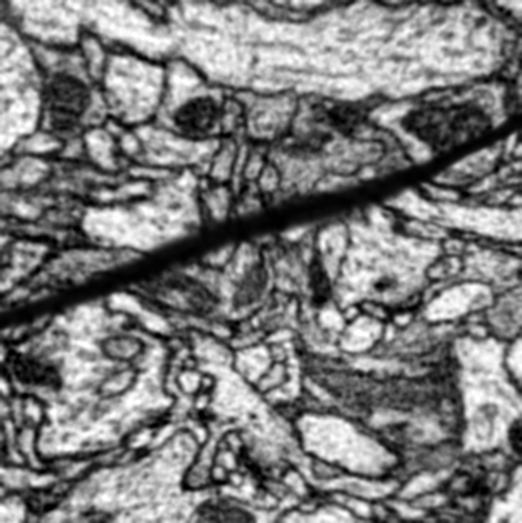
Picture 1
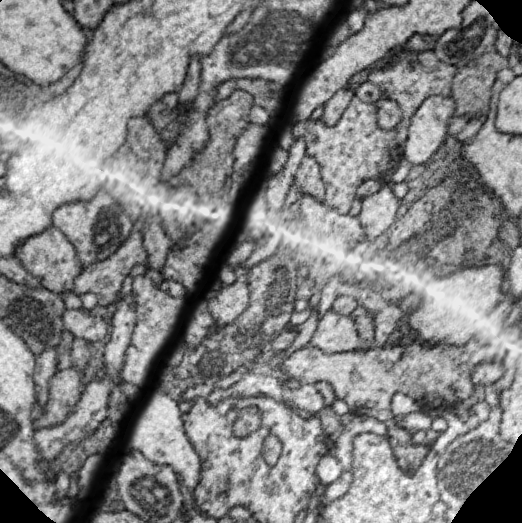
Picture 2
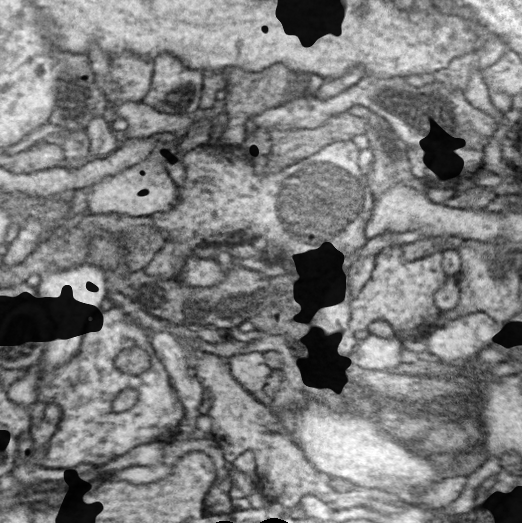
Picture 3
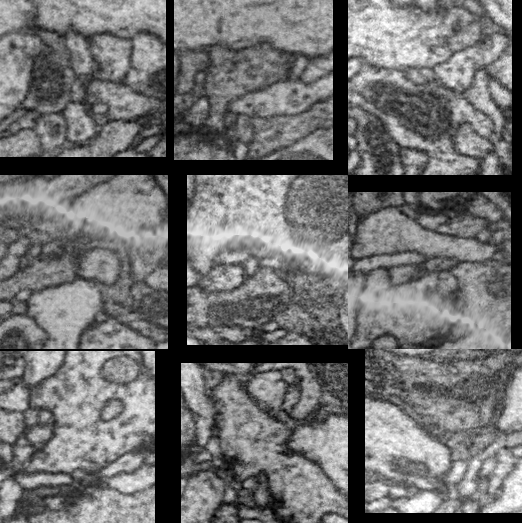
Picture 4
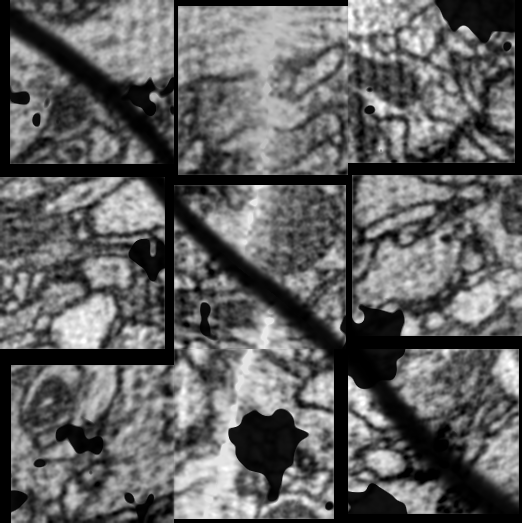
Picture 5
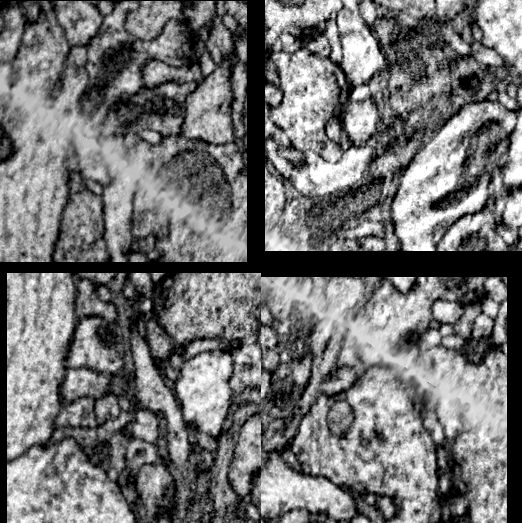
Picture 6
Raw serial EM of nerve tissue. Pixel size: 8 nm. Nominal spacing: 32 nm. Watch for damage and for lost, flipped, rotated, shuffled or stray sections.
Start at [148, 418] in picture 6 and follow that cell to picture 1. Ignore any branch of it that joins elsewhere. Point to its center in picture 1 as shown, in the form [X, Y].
[100, 144]

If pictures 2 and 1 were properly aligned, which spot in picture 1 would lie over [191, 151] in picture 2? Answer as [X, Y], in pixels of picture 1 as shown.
[301, 150]

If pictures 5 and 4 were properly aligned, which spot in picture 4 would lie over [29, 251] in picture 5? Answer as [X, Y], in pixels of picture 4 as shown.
[29, 228]

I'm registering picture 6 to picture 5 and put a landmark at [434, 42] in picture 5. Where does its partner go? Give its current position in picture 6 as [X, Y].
[89, 6]

